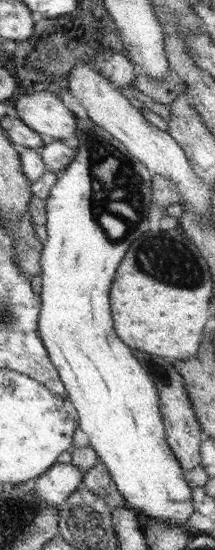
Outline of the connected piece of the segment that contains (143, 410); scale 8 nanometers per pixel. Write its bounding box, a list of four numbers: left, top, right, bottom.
[39,117,197,528]

